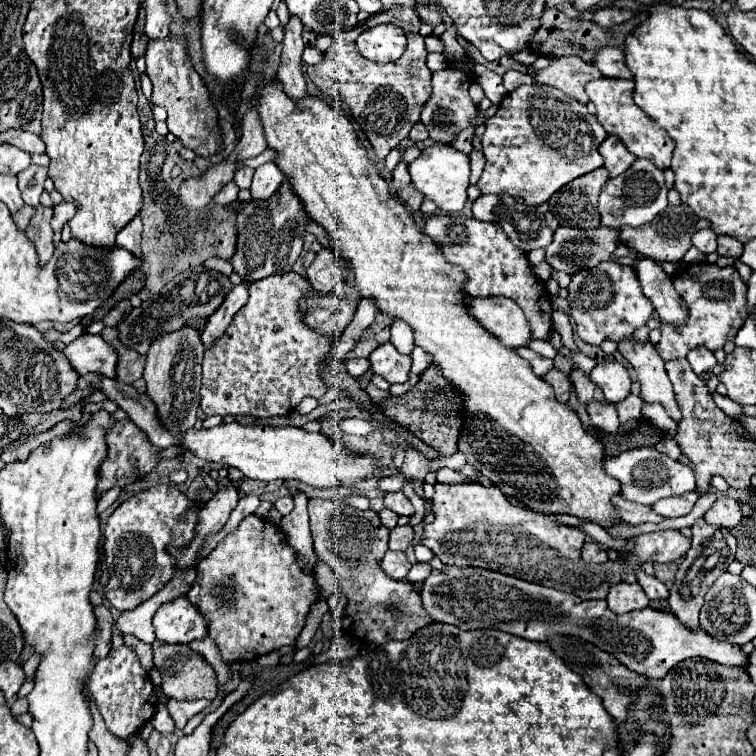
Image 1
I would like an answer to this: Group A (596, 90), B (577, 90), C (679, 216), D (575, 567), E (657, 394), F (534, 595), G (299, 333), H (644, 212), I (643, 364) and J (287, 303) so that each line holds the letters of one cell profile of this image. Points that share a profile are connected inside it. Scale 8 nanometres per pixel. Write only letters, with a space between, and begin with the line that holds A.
A
B
C
D
E I
F
G J
H

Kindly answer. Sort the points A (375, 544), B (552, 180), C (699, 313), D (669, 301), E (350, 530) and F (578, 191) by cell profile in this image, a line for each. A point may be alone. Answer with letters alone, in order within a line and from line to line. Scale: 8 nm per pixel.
A E
B
C
D
F

